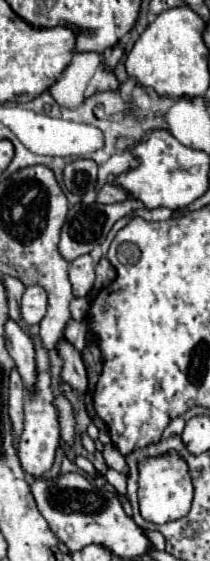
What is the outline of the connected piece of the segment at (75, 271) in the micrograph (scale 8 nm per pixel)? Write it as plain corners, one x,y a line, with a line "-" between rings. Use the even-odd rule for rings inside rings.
89,254
75,258
69,266
69,280
73,284
75,296
87,296
95,282
95,262

